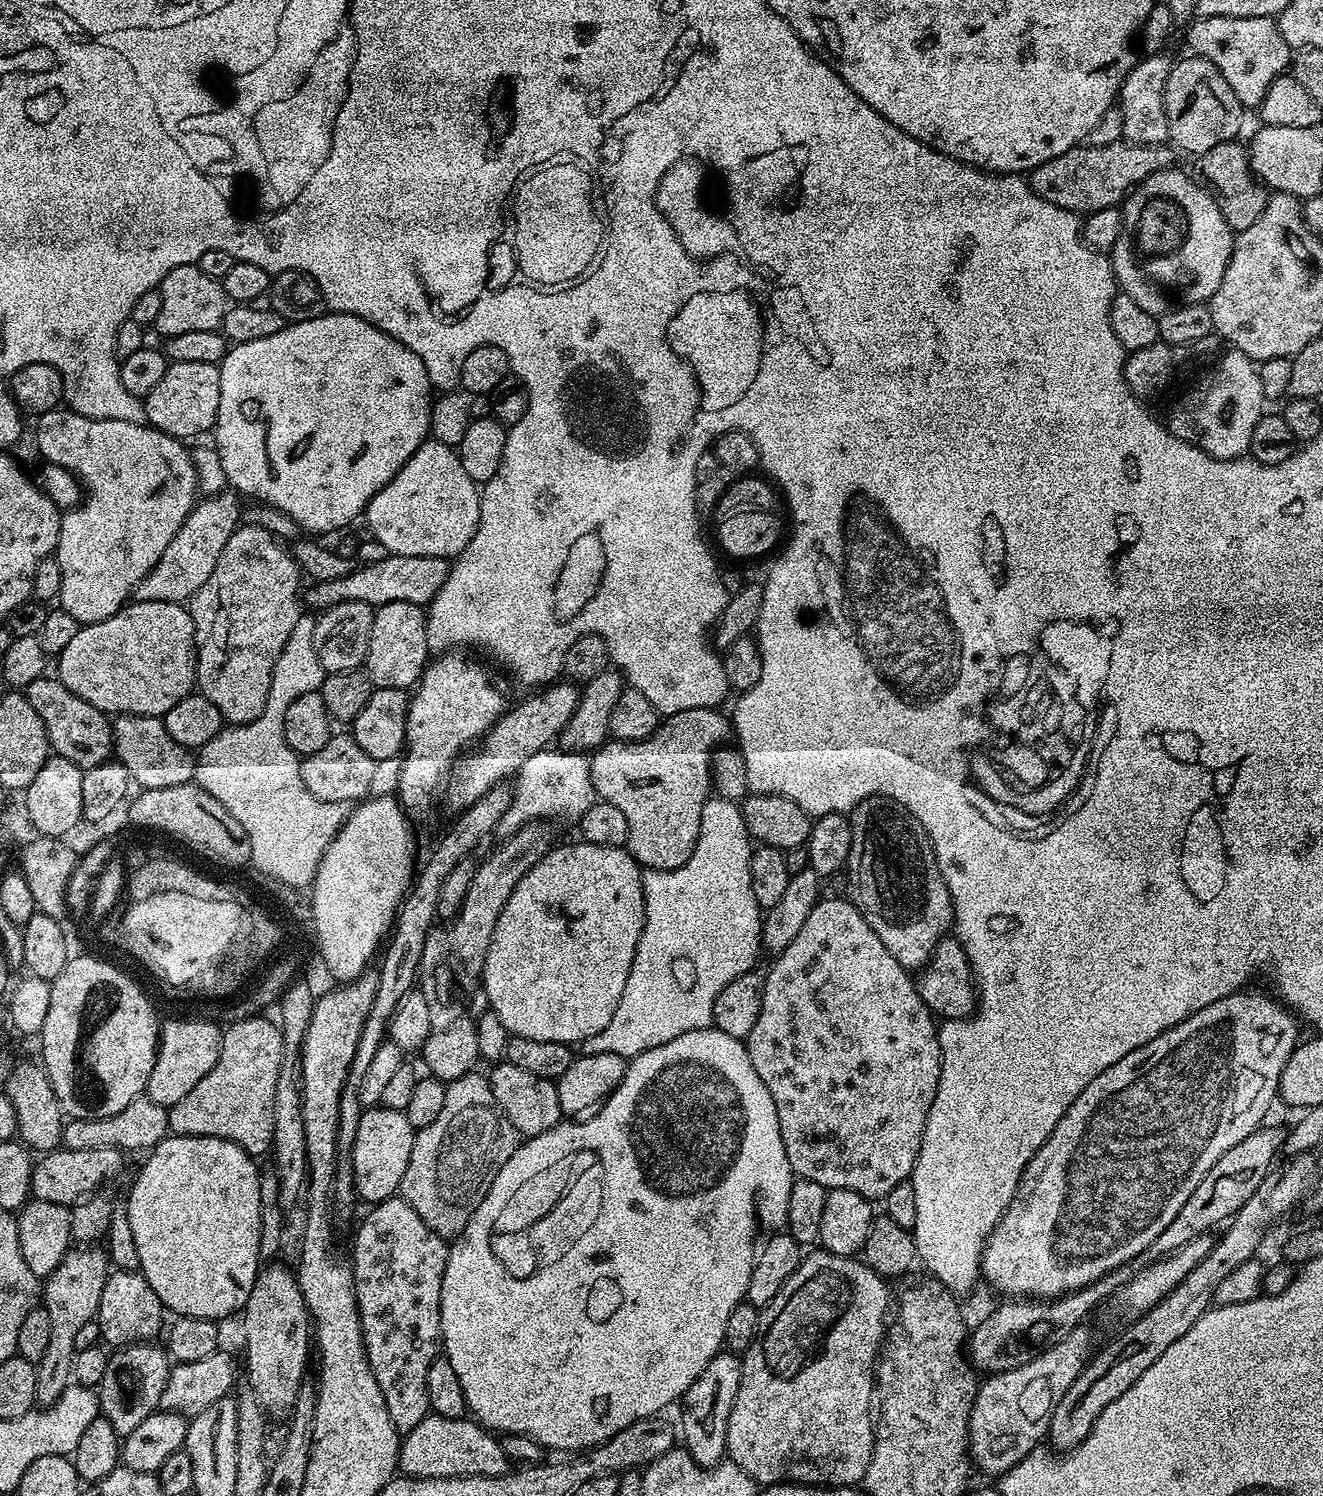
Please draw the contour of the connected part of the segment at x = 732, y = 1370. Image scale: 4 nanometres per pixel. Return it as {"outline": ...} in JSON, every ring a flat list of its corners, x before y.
{"outline":[[721,1350,714,1358,710,1358,706,1370,702,1370,702,1374,698,1374,696,1381,685,1390,679,1405,678,1428,682,1433,682,1447,703,1468,713,1468,725,1459,728,1450,726,1426,730,1422,730,1410,734,1410,738,1394,741,1363,737,1353]]}

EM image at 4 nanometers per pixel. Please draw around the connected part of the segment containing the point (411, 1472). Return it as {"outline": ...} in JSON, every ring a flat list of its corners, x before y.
{"outline":[[430,1414,414,1426,414,1430,403,1433,400,1441,399,1471,405,1476,424,1476,426,1478,450,1478,451,1476,500,1476,509,1471,510,1457,502,1450,500,1440,483,1424,472,1418,442,1418]]}

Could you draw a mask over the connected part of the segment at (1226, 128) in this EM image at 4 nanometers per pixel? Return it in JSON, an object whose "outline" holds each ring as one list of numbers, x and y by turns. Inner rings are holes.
{"outline":[[1188,54,1185,60,1177,59,1168,71,1164,105,1168,140,1184,152,1199,154,1241,135,1240,127,1246,115,1244,104,1238,102,1234,90,1230,90,1230,82,1222,78,1222,70,1218,70,1214,62,1203,60,1195,54]]}

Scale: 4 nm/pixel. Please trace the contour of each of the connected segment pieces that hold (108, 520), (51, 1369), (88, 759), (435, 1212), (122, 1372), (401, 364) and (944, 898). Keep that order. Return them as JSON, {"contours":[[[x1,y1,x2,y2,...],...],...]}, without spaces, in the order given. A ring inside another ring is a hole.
{"contours":[[[61,406,52,409,51,412,39,413,36,424,36,448,44,455,43,459,49,464,62,466,66,471,73,472,77,480,82,485,82,499,74,508,67,509,60,517,60,537,56,543,54,553,58,566,62,570,62,586,58,597,59,607,66,609,80,625,97,624,106,618,110,618,129,603,130,597,135,593,138,582,154,568,158,558,162,558,162,550,170,546,170,538,178,534,182,522,192,513,193,504,198,500,198,481,196,478,196,462,193,453,188,452,188,448,183,439,167,436,165,432,160,432,157,428,149,426,147,423,126,422,125,420,107,420,106,418,90,418]],[[100,1246,73,1247,58,1262,58,1270,46,1277,42,1284,42,1307,50,1314,50,1343,46,1354,42,1354,36,1365,36,1402,40,1406,51,1406,73,1379,72,1359,77,1350,74,1341,86,1322,96,1319,96,1311,102,1302,102,1286,106,1286,110,1275,108,1253]],[[55,675,39,676,23,689,22,695,30,702,30,706,34,706,34,710,38,710,38,718,42,718,51,751,55,755,74,762,82,770,103,764,113,755,109,717,90,706,90,702,78,698,78,694,66,690,66,686]],[[473,1070,446,1084,446,1103,430,1126,419,1129,410,1166,402,1174,399,1195,439,1236,455,1238,486,1198,498,1170,506,1166,518,1143,516,1127,508,1121,492,1093,487,1075]],[[152,1342,142,1344,130,1344,119,1350,113,1351,108,1357,106,1374,102,1374,102,1382,98,1385,100,1398,100,1416,114,1426,116,1435,123,1438,128,1436,132,1430,138,1428,146,1418,160,1408,162,1390,166,1390,168,1373,170,1371,170,1357,163,1347,155,1348,157,1345]],[[329,311,318,318,298,320,285,323,278,334,270,334,270,338,258,338,258,342,242,342,232,344,228,353,218,365,220,369,220,393,218,394,218,414,216,415,216,427,214,429,214,447,218,458,222,462,222,470,226,470,226,478,229,485,241,497,251,498,261,504,268,504,279,512,285,512,290,519,305,533,334,532,339,533,347,529,351,520,361,519,362,513,368,504,402,470,402,466,429,439,430,414,432,413,432,401,434,389,430,378,426,374,426,366,422,366,422,358,414,354,402,342,398,342,394,336,378,330,370,322,366,322,357,316,351,316,345,312]],[[868,796,865,800,855,801,850,819,853,844,846,865,847,899,851,900,862,918,866,918,870,930,882,938,886,950,898,958,903,968,919,970,932,959,932,953,936,951,936,944,941,938,949,935,954,928,950,890,938,870,932,840,901,804,886,796]]]}

